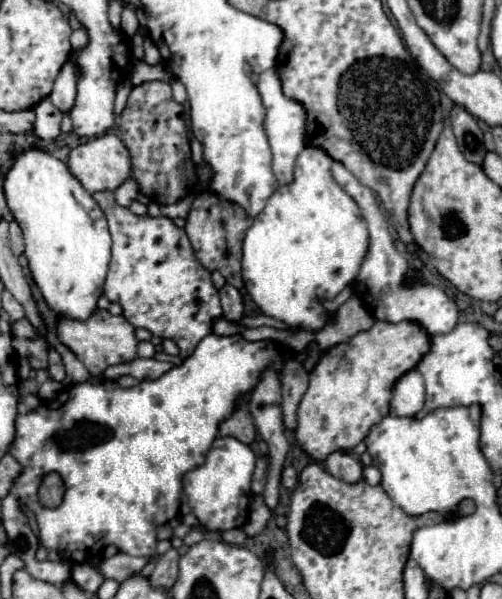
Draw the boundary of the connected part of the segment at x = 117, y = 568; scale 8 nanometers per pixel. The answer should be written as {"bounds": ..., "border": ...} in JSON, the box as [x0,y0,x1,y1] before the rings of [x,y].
{"bounds":[97,553,151,583],"border":[[[117,553],[109,559],[103,559],[97,565],[97,569],[107,579],[115,579],[115,581],[123,583],[125,579],[137,575],[149,561],[151,561],[151,557],[133,557],[133,555],[127,555],[127,553]]]}

